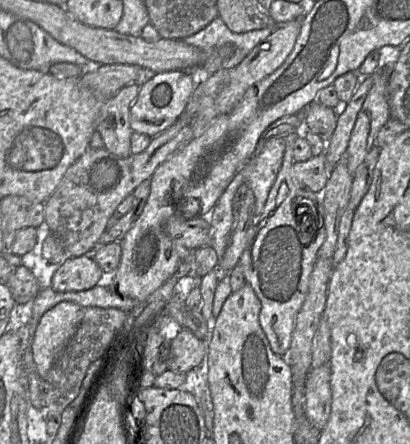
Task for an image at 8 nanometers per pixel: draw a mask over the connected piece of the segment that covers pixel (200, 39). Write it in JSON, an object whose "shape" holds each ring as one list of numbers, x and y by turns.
{"shape":[[217,16,212,22,197,33,182,39,186,44,198,47,206,53,206,61,201,67,187,70,192,72,197,82,198,79,201,79,204,75,214,73,220,69,231,70,238,66,255,46,271,35,277,26,278,24,270,21,263,29,252,30,245,33,234,33,227,27,225,22]]}

